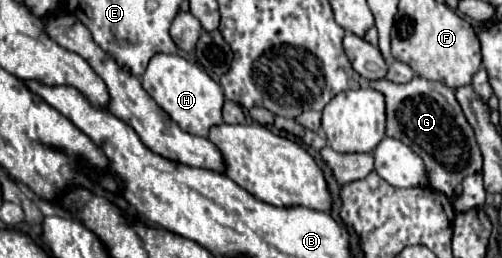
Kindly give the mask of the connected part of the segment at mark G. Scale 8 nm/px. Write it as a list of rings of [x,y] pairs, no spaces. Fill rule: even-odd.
[[[423,77],[411,79],[411,83],[397,85],[387,79],[377,79],[375,83],[369,81],[373,89],[383,93],[385,97],[385,113],[387,113],[387,137],[399,139],[407,147],[413,149],[423,159],[425,171],[427,171],[427,183],[429,187],[445,193],[451,197],[457,189],[457,185],[471,175],[473,171],[479,171],[483,165],[483,157],[479,151],[479,145],[475,141],[473,129],[467,123],[453,89],[445,87],[437,81],[427,81]]]

